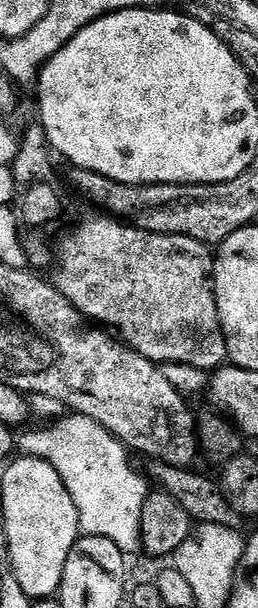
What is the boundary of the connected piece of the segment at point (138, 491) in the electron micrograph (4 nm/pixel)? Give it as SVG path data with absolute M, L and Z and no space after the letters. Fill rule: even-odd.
M76 413L41 425L38 431L29 431L19 439L22 456L47 461L63 477L71 501L79 513L82 532L86 536L107 538L124 553L137 551L141 545L141 518L143 501L147 501L151 484L133 468L131 452L112 433L103 429L99 421Z

